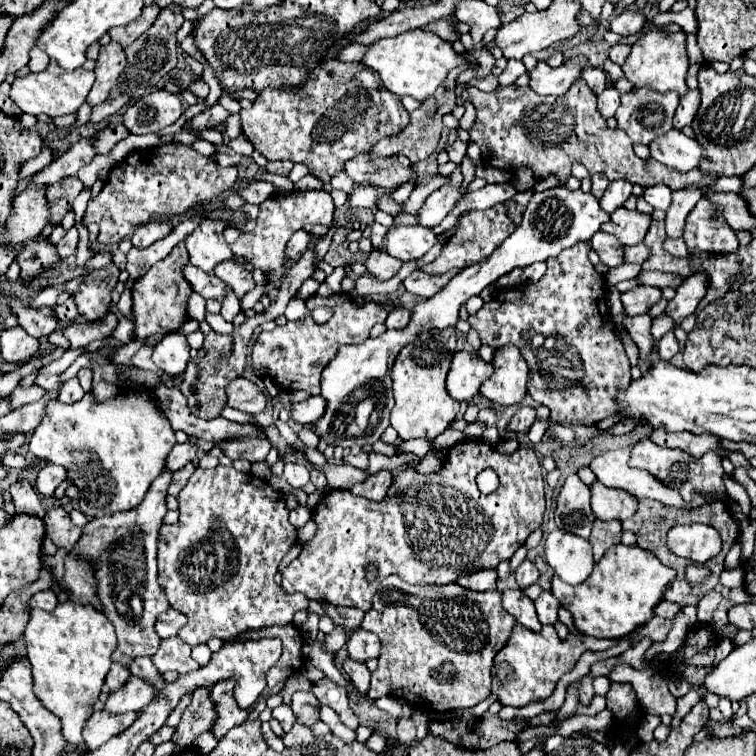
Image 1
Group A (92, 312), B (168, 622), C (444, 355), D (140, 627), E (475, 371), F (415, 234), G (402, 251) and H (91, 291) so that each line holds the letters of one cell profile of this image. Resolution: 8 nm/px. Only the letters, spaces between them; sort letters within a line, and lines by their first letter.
A H
B
C
D
E
F G

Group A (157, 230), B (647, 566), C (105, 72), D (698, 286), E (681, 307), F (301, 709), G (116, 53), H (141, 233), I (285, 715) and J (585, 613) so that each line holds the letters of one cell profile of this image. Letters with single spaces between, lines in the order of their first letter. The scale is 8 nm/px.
A H
B J
C G
D E
F
I

